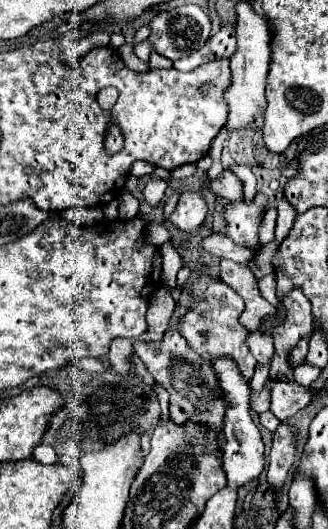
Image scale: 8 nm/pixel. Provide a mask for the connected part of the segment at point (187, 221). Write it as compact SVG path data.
M183 191L175 211L171 213L171 223L183 231L197 229L207 215L207 203L199 191Z

